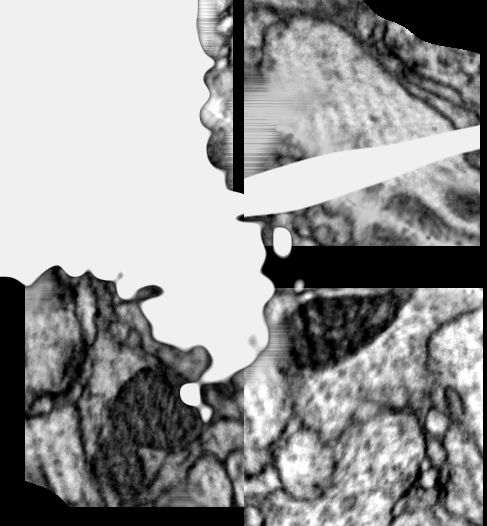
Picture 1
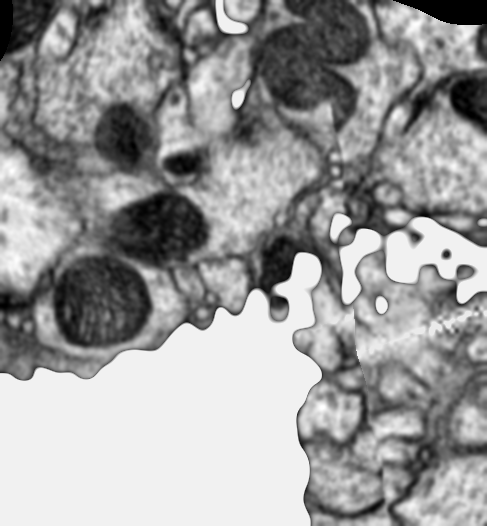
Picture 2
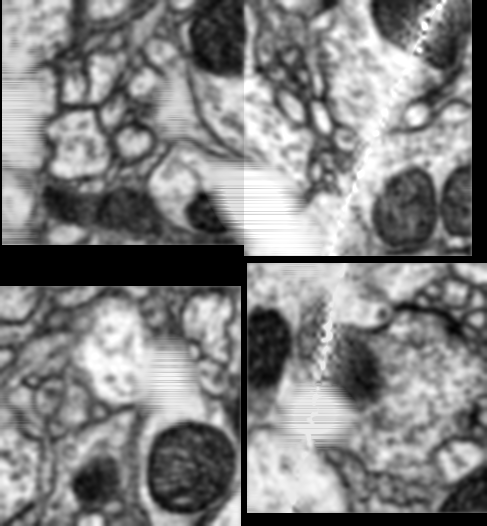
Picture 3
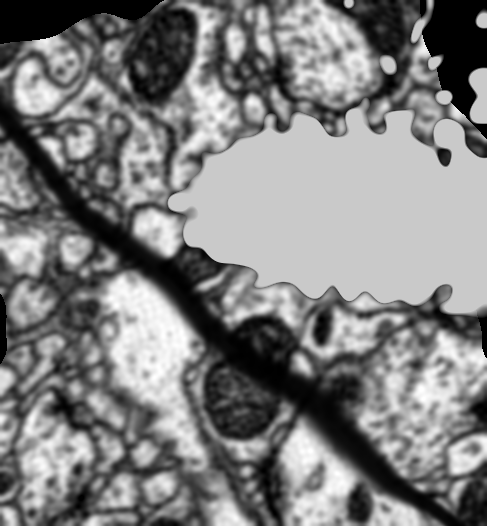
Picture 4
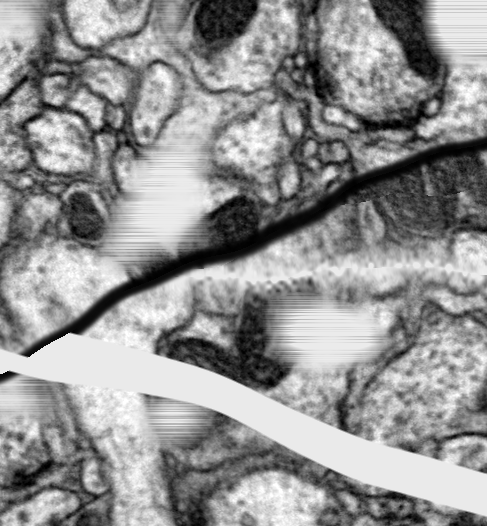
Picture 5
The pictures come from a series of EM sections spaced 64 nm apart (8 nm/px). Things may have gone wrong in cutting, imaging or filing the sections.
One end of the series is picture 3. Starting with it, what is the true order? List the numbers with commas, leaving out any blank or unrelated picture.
3, 2, 4, 5, 1

